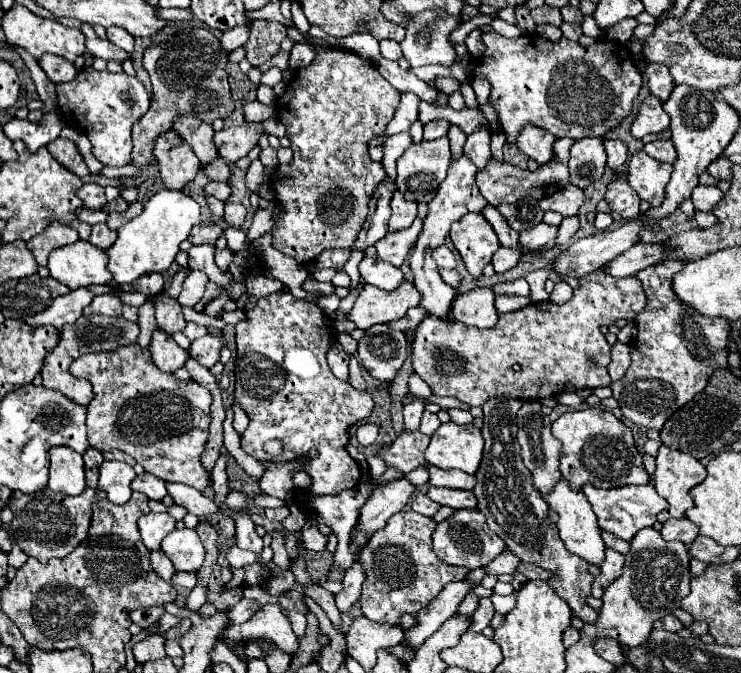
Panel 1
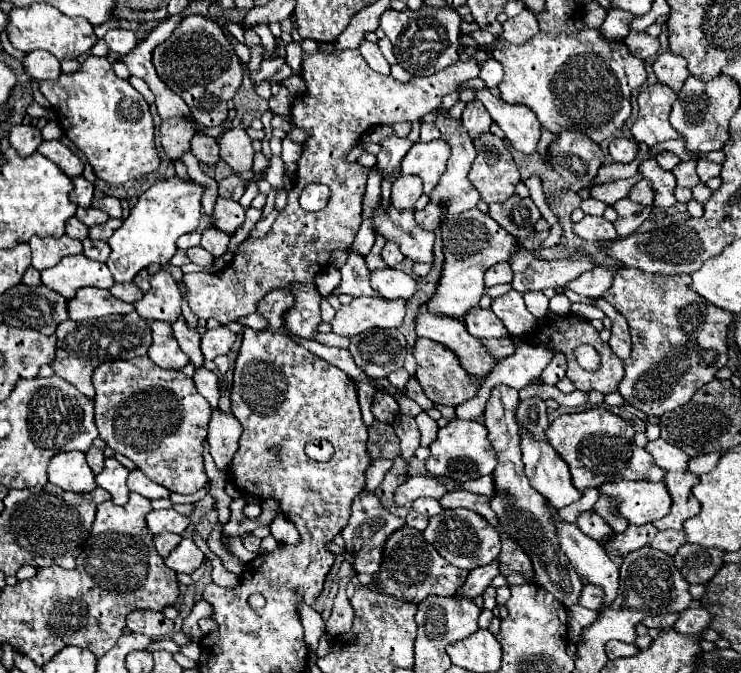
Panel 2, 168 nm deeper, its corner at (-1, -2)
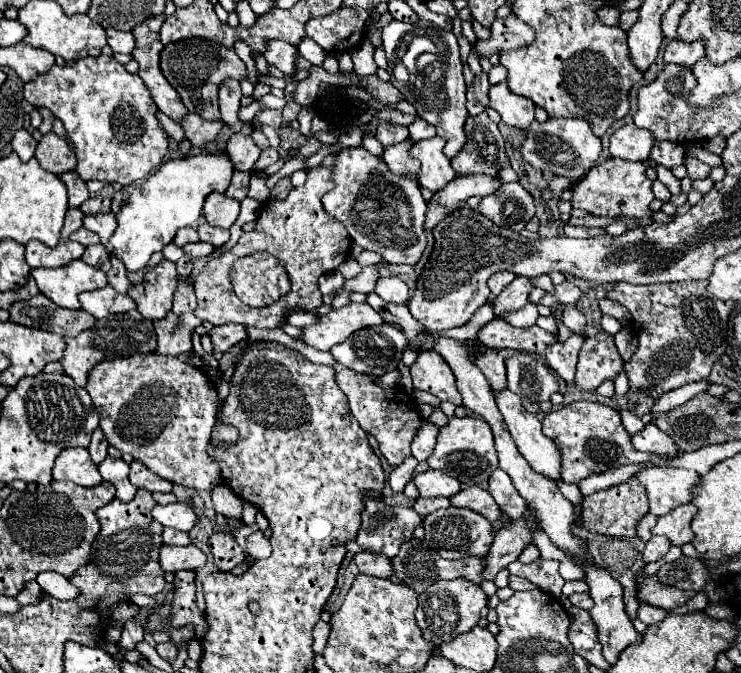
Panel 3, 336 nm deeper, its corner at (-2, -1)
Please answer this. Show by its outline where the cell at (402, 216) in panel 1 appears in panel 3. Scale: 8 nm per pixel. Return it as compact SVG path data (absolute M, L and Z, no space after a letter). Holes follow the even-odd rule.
M408 138L406 142L402 142L402 144L396 144L394 148L384 148L384 162L386 162L386 166L390 168L390 172L392 174L396 174L396 176L410 176L410 178L416 178L418 176L418 172L420 172L420 164L418 164L418 160L414 160L414 158L410 158L410 154L408 154L408 148L412 146L412 140Z

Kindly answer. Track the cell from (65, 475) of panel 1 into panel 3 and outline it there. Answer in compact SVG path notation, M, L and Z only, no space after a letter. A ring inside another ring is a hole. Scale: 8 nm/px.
M68 448L66 452L60 452L52 470L52 478L70 480L86 488L98 486L102 482L102 476L96 464L90 460L90 454L86 448Z

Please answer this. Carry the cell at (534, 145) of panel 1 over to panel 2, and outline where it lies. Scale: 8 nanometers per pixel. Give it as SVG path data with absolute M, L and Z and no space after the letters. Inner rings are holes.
M479 89L477 99L485 105L493 121L501 127L509 143L521 153L533 153L539 143L541 123L535 113L525 105L511 105L501 101L501 97L493 97L489 89Z

